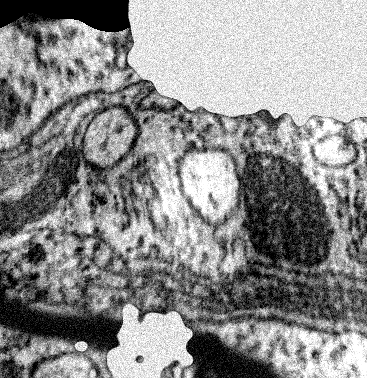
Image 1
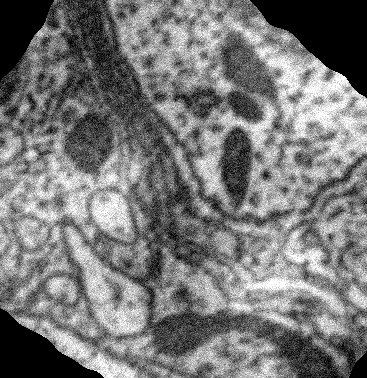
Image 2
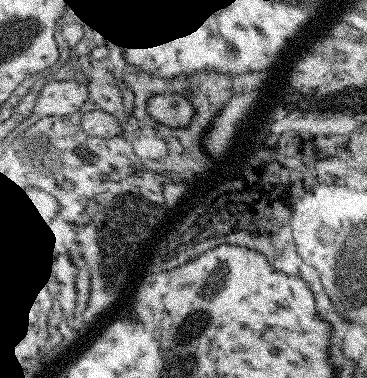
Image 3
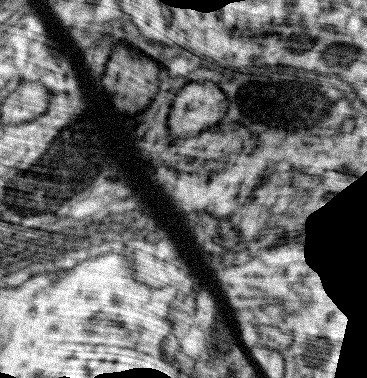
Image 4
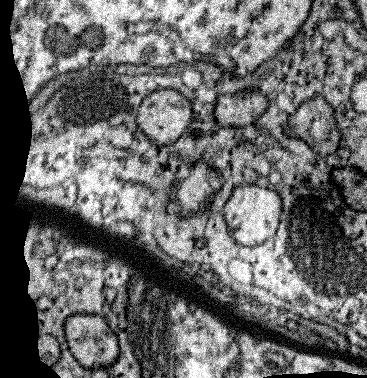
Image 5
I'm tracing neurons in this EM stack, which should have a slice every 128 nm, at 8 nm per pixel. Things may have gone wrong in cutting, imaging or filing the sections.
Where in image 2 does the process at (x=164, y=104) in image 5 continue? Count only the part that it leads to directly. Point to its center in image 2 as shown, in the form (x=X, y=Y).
(x=120, y=303)

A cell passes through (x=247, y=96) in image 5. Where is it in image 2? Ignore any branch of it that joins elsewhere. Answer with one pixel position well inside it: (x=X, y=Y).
(x=64, y=288)

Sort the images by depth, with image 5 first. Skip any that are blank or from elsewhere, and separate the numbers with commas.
5, 4, 1, 3, 2

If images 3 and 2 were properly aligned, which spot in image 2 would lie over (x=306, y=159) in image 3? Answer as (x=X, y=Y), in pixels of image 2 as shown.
(x=279, y=289)

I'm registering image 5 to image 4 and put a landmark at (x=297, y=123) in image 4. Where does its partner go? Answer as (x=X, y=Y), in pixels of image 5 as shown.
(x=74, y=121)

